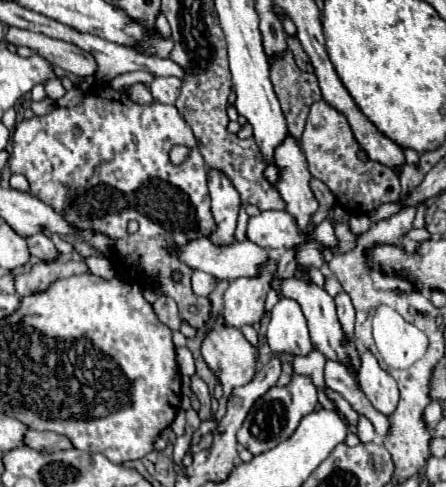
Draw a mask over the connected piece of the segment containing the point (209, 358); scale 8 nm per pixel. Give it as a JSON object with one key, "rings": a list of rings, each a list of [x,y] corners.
{"rings":[[[222,328],[222,330],[212,330],[204,342],[202,342],[202,356],[204,360],[208,362],[208,366],[214,370],[216,378],[220,378],[222,382],[223,396],[218,400],[219,408],[210,420],[201,422],[198,430],[192,434],[192,442],[190,446],[196,446],[200,436],[204,436],[207,433],[212,432],[219,421],[222,419],[222,416],[226,413],[226,406],[228,398],[230,397],[230,392],[238,386],[244,386],[248,382],[254,380],[256,372],[258,372],[258,362],[260,362],[260,352],[258,352],[258,346],[252,346],[244,334],[238,330],[238,328]]]}

